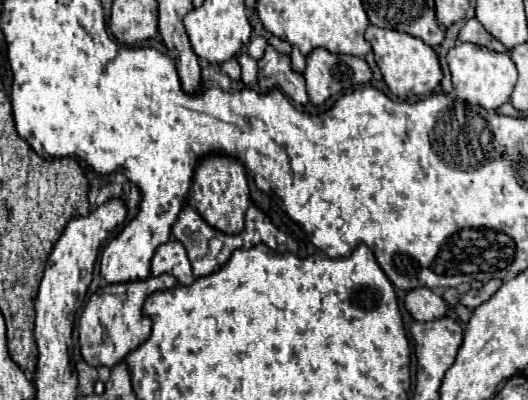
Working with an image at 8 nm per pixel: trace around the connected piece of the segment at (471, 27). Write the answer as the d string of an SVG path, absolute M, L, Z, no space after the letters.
M469 19L469 21L461 27L461 31L459 31L459 41L469 41L469 43L475 43L475 45L493 49L493 51L507 51L497 39L493 39L493 37L483 29L483 25L481 25L477 19Z

